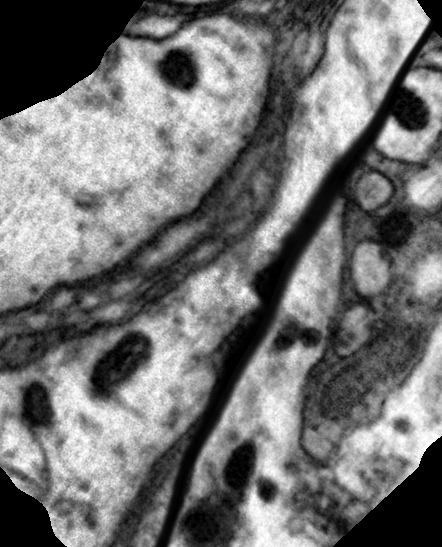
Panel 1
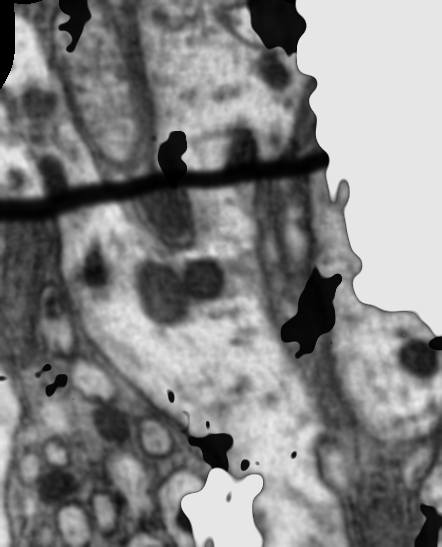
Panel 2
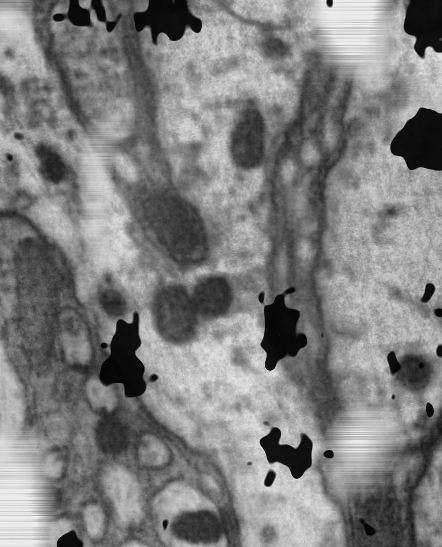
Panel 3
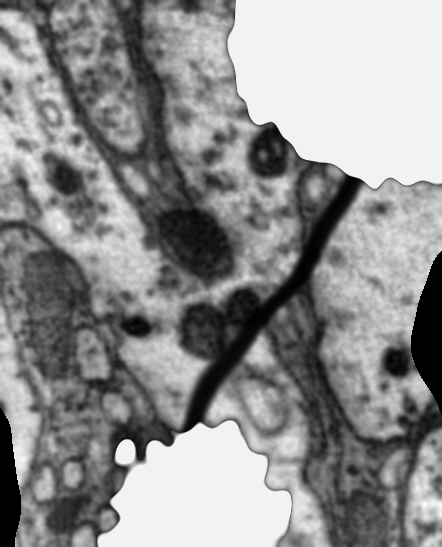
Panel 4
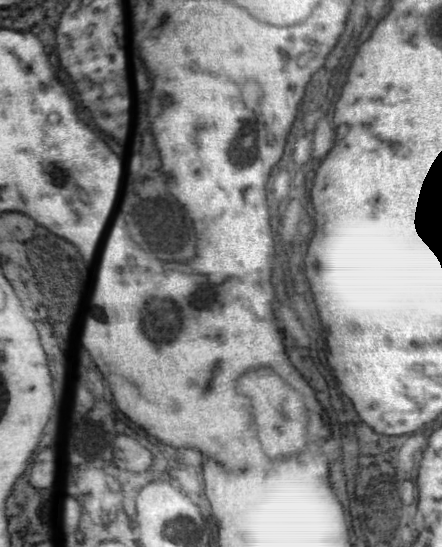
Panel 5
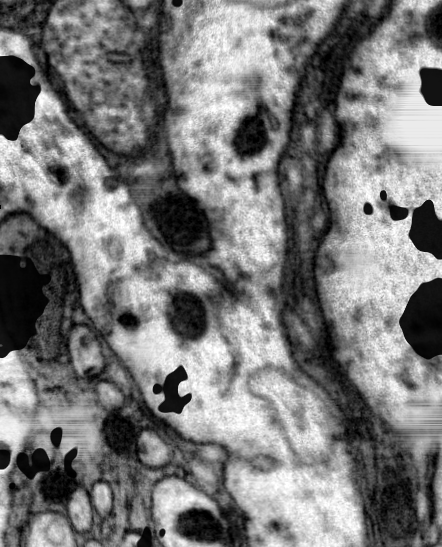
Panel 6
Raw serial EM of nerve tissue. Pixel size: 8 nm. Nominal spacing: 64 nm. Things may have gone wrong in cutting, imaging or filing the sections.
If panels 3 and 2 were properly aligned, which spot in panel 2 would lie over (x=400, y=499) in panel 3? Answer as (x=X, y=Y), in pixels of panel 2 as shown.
(x=410, y=489)

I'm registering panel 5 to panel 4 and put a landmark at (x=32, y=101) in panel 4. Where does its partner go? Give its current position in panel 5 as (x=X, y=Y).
(x=33, y=109)

